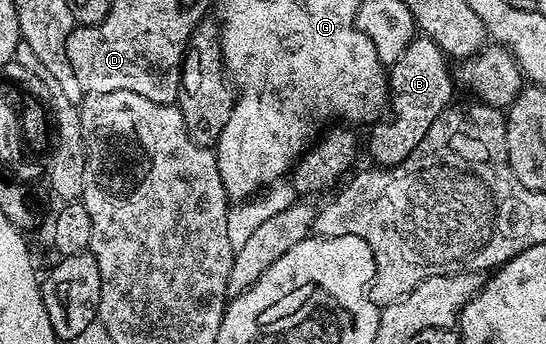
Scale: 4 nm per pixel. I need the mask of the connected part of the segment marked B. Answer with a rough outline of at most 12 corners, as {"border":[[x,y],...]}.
{"border":[[418,35],[388,69],[387,115],[368,129],[393,168],[450,107],[455,76]]}

